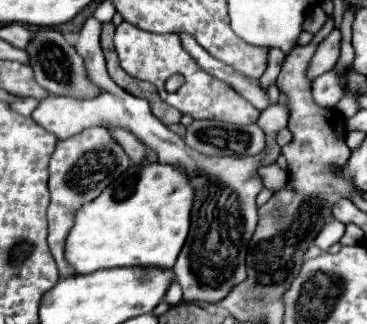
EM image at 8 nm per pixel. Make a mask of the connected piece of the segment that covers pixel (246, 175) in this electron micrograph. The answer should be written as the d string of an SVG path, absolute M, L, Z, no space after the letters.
M88 17L78 41L76 51L84 59L84 67L88 79L100 87L100 93L90 99L78 97L64 97L64 95L48 95L40 101L34 109L32 119L54 133L58 139L68 139L88 127L110 127L110 129L128 129L134 133L148 149L158 155L160 163L180 165L192 187L196 189L192 215L190 215L190 233L188 241L184 243L178 261L174 265L174 275L184 291L184 301L208 301L218 303L228 295L232 285L238 285L246 277L244 257L248 251L248 241L256 229L258 215L256 215L256 195L260 193L262 179L256 173L258 165L276 163L278 155L282 153L280 145L276 143L276 133L286 127L288 121L288 107L286 105L270 105L258 117L257 124L266 133L266 151L256 157L218 157L218 155L204 155L196 149L190 149L180 135L170 131L162 121L158 121L152 111L148 109L148 101L138 99L124 89L120 89L106 71L104 53L100 49L100 21L96 17Z

